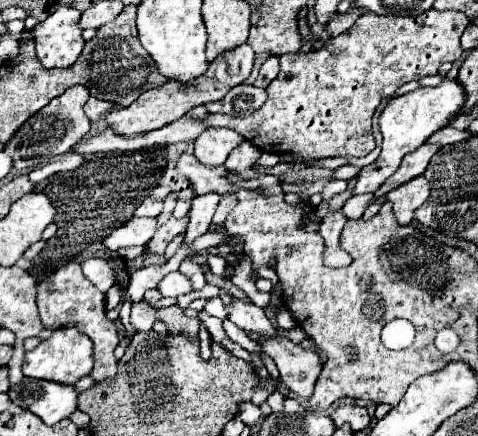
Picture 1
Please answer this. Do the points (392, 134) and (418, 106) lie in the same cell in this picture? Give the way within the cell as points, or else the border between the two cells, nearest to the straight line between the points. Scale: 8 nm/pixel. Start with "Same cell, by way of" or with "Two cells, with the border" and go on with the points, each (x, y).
Same cell, by way of (414, 129)

